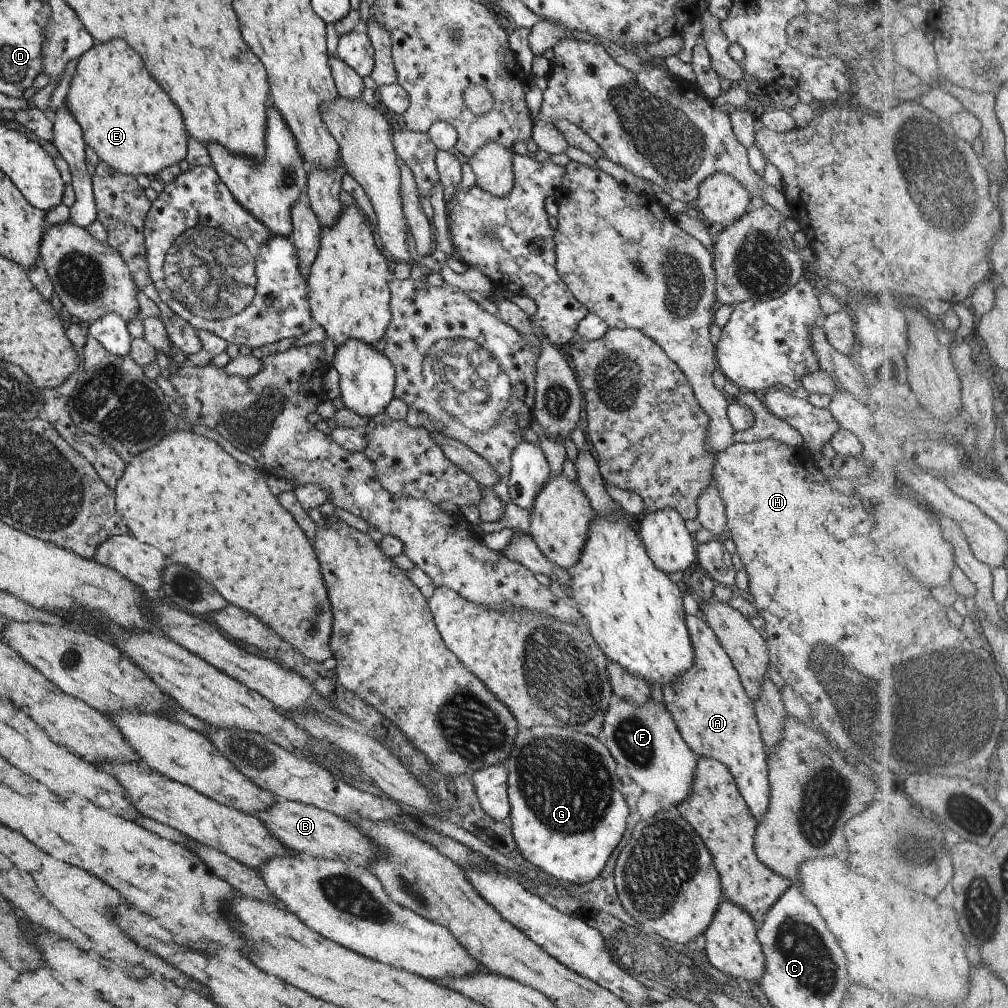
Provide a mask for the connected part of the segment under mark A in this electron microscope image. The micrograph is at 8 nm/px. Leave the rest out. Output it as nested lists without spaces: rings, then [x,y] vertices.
[[[684,614],[684,623],[692,644],[694,661],[692,667],[684,670],[684,673],[676,678],[676,681],[665,683],[660,688],[664,706],[672,716],[681,738],[697,757],[714,758],[729,769],[741,798],[743,798],[752,817],[757,822],[767,808],[769,789],[766,769],[767,752],[762,743],[754,715],[753,700],[747,696],[745,689],[741,686],[737,671],[733,668],[729,657],[719,646],[713,631],[702,617],[699,614]]]

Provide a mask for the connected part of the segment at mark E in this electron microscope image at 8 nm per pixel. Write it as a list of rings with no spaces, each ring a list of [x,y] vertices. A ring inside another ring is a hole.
[[[121,38],[95,42],[79,56],[74,69],[64,104],[81,127],[84,144],[91,147],[99,160],[110,166],[111,170],[131,175],[133,178],[138,174],[150,178],[156,177],[165,166],[171,166],[185,158],[186,140],[189,136],[180,110],[173,106],[173,102],[157,86],[157,82],[149,78],[139,54],[129,48]]]

